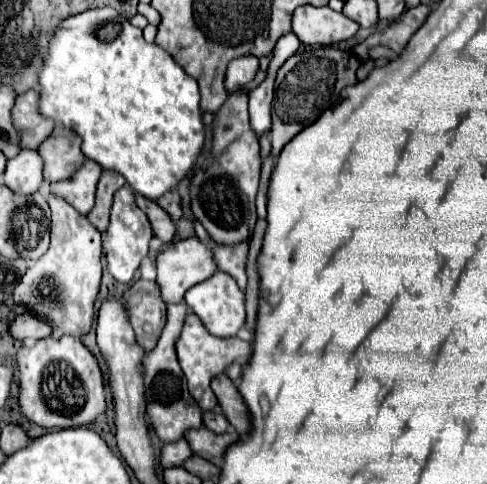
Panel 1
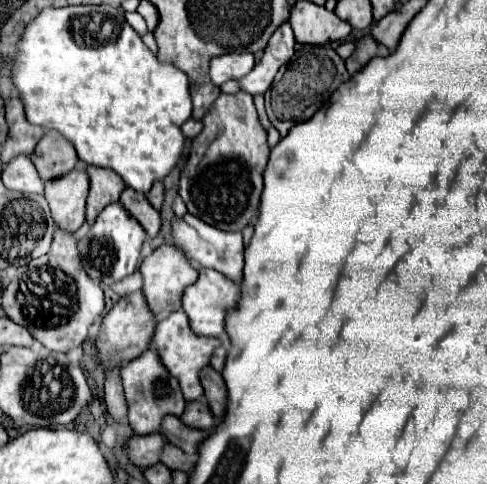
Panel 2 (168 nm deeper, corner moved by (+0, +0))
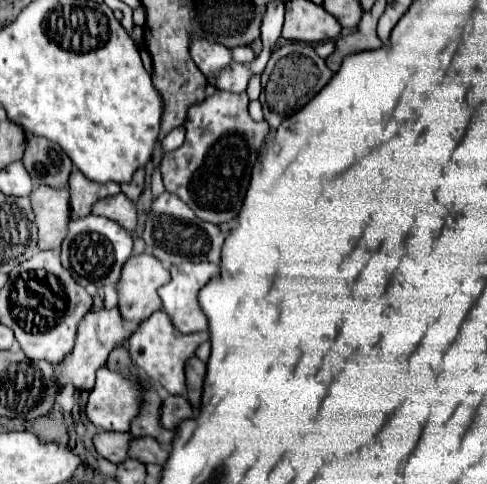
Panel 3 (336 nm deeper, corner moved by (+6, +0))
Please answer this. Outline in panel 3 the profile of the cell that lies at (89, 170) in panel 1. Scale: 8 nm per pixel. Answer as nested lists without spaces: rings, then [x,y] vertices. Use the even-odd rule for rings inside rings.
[[[37,186],[31,192],[31,208],[37,222],[37,248],[57,250],[67,234],[71,216],[69,188],[55,190],[49,186]]]

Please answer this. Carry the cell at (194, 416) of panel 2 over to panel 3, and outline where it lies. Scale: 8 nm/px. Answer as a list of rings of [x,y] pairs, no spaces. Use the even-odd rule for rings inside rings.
[[[165,396],[161,406],[161,424],[167,430],[175,430],[185,418],[193,418],[193,410],[185,396]]]

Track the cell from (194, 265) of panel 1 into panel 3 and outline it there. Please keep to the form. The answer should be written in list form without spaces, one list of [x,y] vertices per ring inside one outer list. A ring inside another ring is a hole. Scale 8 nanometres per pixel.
[[[143,252],[131,256],[121,270],[121,280],[117,282],[117,308],[125,320],[143,322],[155,310],[161,308],[157,290],[169,282],[169,272],[163,264]]]

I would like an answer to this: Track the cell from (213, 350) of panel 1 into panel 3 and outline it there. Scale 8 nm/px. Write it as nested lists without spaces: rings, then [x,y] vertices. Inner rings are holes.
[[[161,310],[153,312],[147,320],[139,324],[139,328],[129,338],[129,354],[137,368],[141,368],[151,382],[159,382],[169,394],[183,394],[185,392],[185,374],[183,366],[193,356],[197,346],[207,340],[205,332],[181,334],[173,328],[169,316]]]

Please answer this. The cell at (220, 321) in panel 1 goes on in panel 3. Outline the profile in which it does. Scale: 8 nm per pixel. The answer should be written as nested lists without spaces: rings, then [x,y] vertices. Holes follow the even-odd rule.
[[[181,262],[173,268],[169,268],[171,272],[171,280],[169,284],[165,284],[161,290],[159,290],[159,298],[163,302],[161,310],[171,318],[171,324],[175,324],[175,328],[183,334],[191,334],[191,332],[201,332],[201,330],[207,330],[207,318],[205,314],[201,312],[199,308],[199,302],[197,302],[197,294],[199,290],[213,278],[219,274],[219,268],[215,264],[209,264],[209,262],[199,262],[199,264],[193,264],[193,262]]]

